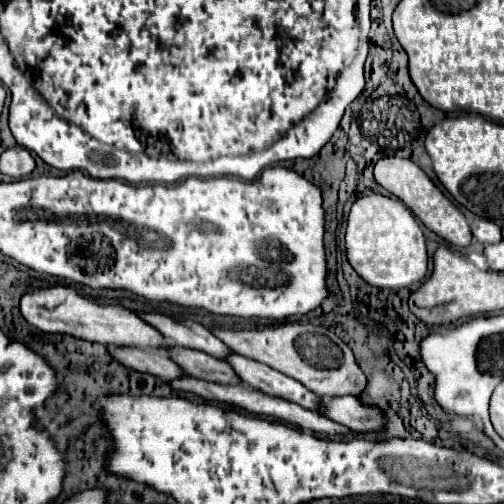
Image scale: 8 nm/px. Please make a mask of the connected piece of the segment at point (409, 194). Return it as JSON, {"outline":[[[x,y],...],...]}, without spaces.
{"outline":[[[384,157],[376,163],[374,167],[374,177],[376,181],[388,189],[392,195],[396,195],[398,199],[402,199],[412,213],[430,229],[434,231],[438,237],[442,237],[444,241],[452,243],[452,245],[460,245],[460,247],[468,247],[472,241],[472,233],[470,227],[466,223],[466,217],[460,213],[460,209],[448,198],[434,183],[432,179],[410,159],[400,159],[400,157]]]}

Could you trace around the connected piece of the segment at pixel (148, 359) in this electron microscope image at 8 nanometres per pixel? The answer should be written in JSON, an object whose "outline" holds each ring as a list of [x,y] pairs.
{"outline":[[[112,349],[112,355],[126,367],[132,367],[142,373],[150,373],[164,383],[174,381],[176,377],[186,377],[184,369],[174,365],[174,361],[168,355],[162,355],[162,351],[152,351],[152,349]]]}

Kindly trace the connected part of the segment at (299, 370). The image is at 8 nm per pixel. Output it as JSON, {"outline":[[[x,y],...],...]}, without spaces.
{"outline":[[[286,323],[280,327],[266,327],[262,331],[212,331],[234,353],[256,359],[314,391],[318,397],[360,395],[366,387],[366,375],[354,359],[352,349],[330,329],[314,327],[312,323]]]}

